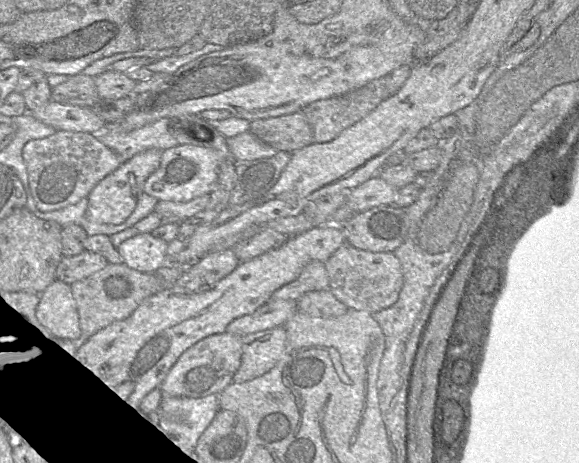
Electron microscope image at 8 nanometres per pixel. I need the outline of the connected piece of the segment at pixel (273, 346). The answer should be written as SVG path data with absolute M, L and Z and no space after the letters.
M284 326L242 337L241 363L233 382L243 383L267 373L282 357L286 343Z

